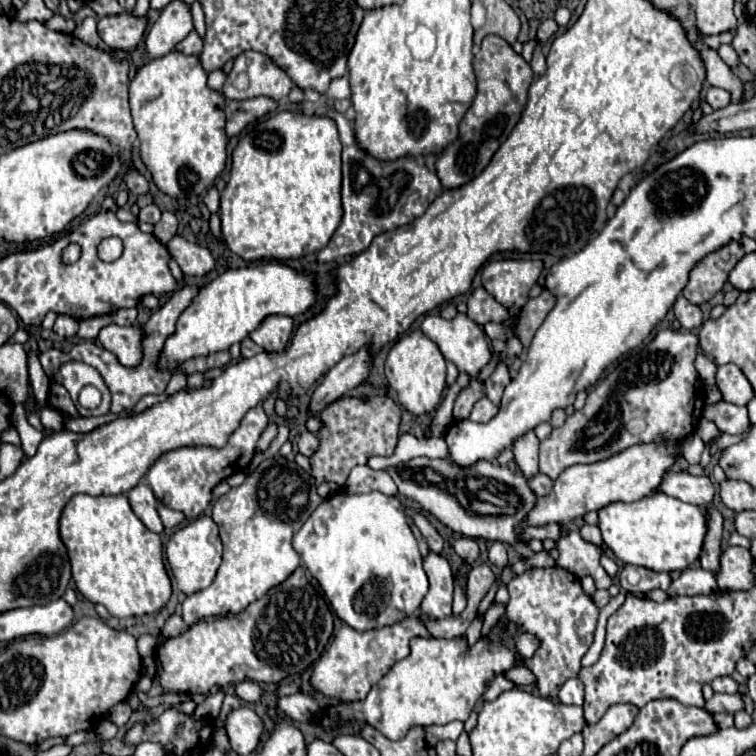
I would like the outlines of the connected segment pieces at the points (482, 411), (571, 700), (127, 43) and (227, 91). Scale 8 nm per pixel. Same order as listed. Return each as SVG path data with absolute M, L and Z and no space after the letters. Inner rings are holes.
M484 397L484 399L480 399L480 401L474 405L474 409L472 409L472 413L470 413L470 421L488 423L492 417L496 417L496 413L498 413L498 409L492 405L492 401L488 401L488 399Z
M578 677L568 679L558 693L558 699L566 705L582 705L584 703L584 683Z
M124 11L120 15L102 17L98 21L98 33L108 47L130 51L144 37L146 25L148 25L146 17L134 17L132 13Z
M244 51L234 61L234 67L222 87L222 93L226 95L226 99L248 99L258 95L282 99L290 93L290 89L292 89L292 79L268 55L258 51ZM240 73L248 73L250 85L246 91L238 91L234 87L234 79Z

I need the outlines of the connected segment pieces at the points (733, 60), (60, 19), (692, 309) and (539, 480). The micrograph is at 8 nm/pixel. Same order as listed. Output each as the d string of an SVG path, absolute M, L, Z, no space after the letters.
M720 45L720 49L718 49L718 55L720 55L720 59L730 67L730 69L736 69L738 65L740 65L740 59L738 59L738 53L734 51L734 47L732 45Z
M56 13L52 19L46 21L46 25L50 29L56 29L56 31L62 31L62 33L72 33L76 29L76 21L72 17L64 17L60 13Z
M682 295L674 303L674 315L682 323L682 327L688 329L688 331L692 331L692 329L696 329L696 327L702 325L702 311L700 311L700 307L692 305Z
M538 473L536 477L528 479L528 485L532 485L532 491L534 491L538 497L542 497L542 495L550 495L550 493L552 493L554 481L552 481L548 475Z

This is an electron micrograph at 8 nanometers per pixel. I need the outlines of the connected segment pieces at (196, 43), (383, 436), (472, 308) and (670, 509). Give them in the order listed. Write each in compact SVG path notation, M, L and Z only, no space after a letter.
M192 31L184 41L176 45L176 51L182 51L186 55L200 55L202 47L204 47L204 39L196 31Z
M376 395L368 401L352 397L338 399L328 405L320 417L324 421L324 427L318 431L322 443L320 449L310 457L312 477L316 477L318 485L324 481L334 481L342 487L356 465L366 465L372 455L390 457L396 449L402 409L388 395Z
M478 287L472 291L472 295L468 299L466 315L472 317L472 321L476 321L478 325L484 325L488 321L502 323L504 319L508 319L508 309L502 307L484 287Z
M656 493L640 501L616 501L598 511L598 527L604 545L622 561L652 571L682 571L696 563L706 535L706 511L698 505Z

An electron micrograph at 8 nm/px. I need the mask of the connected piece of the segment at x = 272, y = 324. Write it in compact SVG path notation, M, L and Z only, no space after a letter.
M268 317L260 329L250 333L250 339L268 353L282 353L288 347L294 329L296 325L292 317Z

